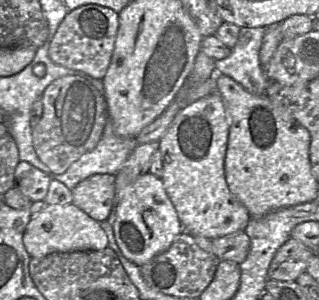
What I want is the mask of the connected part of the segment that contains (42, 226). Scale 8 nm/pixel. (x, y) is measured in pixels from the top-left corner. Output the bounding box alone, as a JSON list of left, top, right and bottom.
[23,204,108,258]

